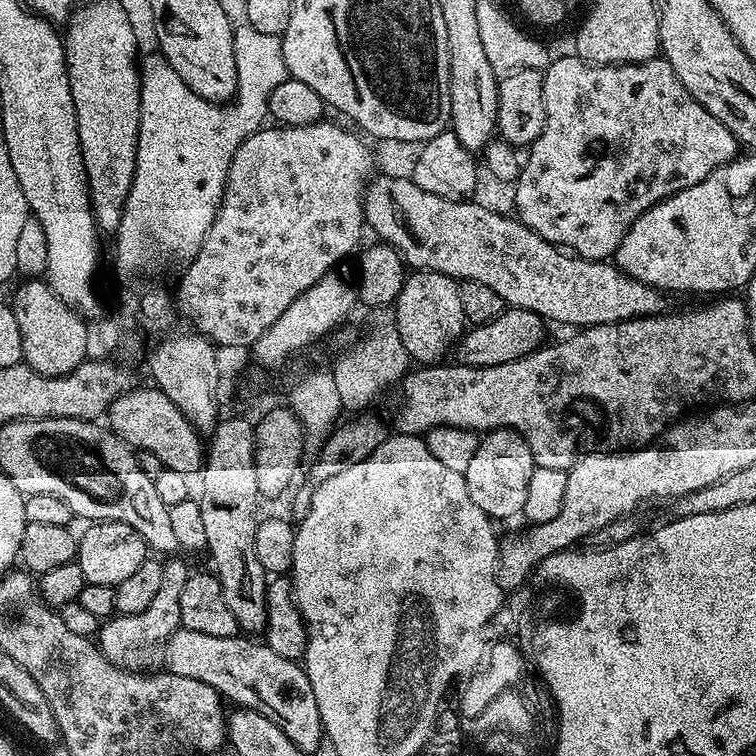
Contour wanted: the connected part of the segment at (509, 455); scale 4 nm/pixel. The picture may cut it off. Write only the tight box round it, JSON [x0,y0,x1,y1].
[464,428,535,521]

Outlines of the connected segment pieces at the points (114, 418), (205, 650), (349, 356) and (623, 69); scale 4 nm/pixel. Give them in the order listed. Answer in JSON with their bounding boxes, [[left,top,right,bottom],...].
[[107,386,206,473],[162,627,325,754],[330,321,410,412],[514,54,738,261]]

